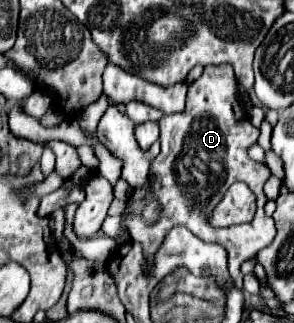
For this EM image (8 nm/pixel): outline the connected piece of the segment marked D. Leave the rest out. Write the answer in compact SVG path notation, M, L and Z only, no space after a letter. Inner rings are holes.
M229 63L205 67L203 75L189 85L185 111L177 115L165 115L159 121L159 127L161 153L151 163L151 187L153 195L157 195L163 205L163 213L153 225L145 225L141 219L129 219L127 223L131 239L143 245L145 273L149 273L147 269L153 265L153 255L157 253L157 247L161 247L169 229L183 225L205 243L217 243L225 247L229 255L231 281L235 287L243 289L239 267L243 261L255 257L261 247L267 247L273 241L275 223L273 217L267 217L263 213L263 207L267 203L263 185L271 177L271 171L265 163L247 157L247 147L257 141L259 129L249 123L249 117L239 103L239 87L233 75L233 67ZM237 181L247 183L257 197L255 219L247 225L211 227L209 215L213 207L217 207L221 195L225 195L225 191Z

